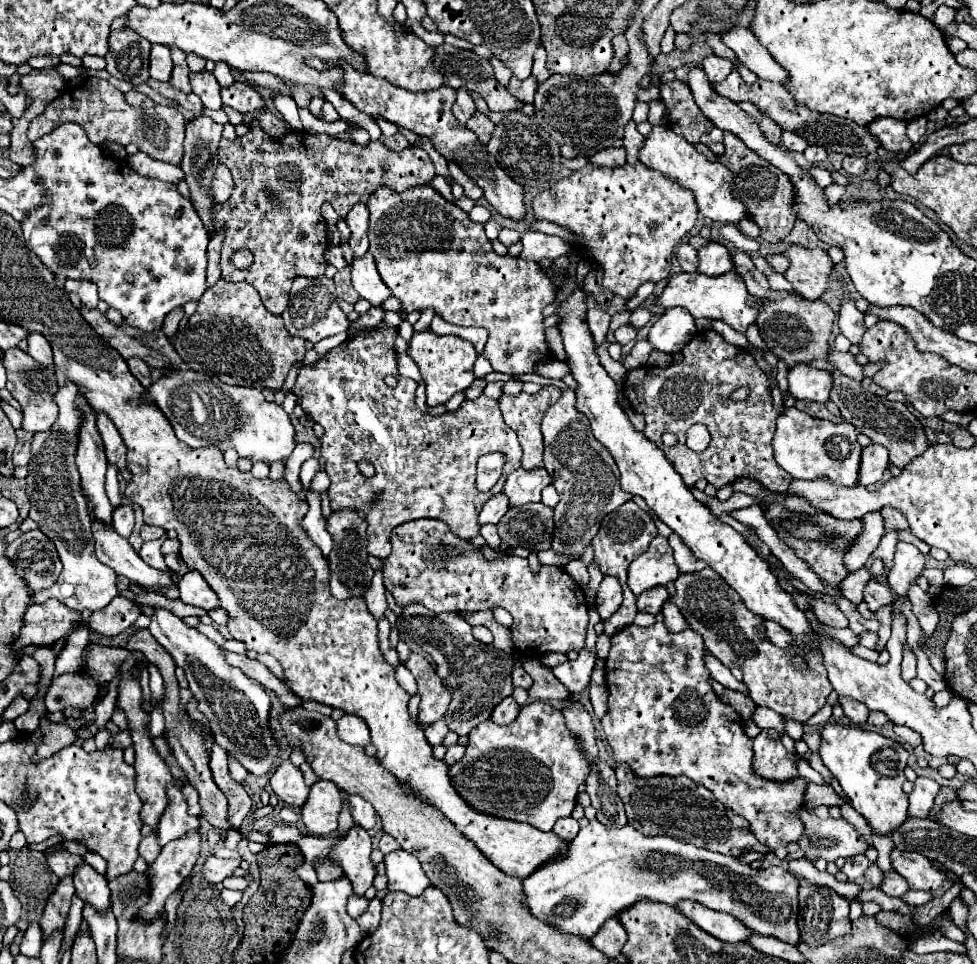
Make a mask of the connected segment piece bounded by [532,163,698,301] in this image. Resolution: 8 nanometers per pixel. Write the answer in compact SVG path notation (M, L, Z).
M588 163L584 169L574 171L572 175L556 181L550 189L538 193L532 199L532 211L536 219L552 221L560 227L566 227L572 235L578 237L578 243L570 249L586 259L592 265L598 265L604 271L602 287L610 289L622 299L632 299L636 289L646 281L660 281L670 277L672 255L676 247L684 241L690 229L696 223L698 207L694 195L688 189L682 189L676 181L664 177L658 171L648 169L642 163L624 165L620 169L596 169Z

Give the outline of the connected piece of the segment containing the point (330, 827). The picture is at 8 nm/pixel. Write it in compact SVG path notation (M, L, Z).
M324 779L316 781L310 787L308 801L300 809L308 833L320 837L334 833L338 827L336 819L340 813L340 805L342 805L342 797L338 787L332 781L324 781Z

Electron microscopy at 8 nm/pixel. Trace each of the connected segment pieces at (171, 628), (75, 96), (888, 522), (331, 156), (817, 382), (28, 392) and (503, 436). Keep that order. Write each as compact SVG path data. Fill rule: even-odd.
M156 609L150 623L150 633L154 639L172 655L176 665L186 671L190 691L198 701L198 711L208 719L216 743L234 753L238 763L252 775L268 775L276 769L284 749L276 743L270 729L270 695L260 683L250 681L238 667L226 663L218 645L214 645L206 635L182 623L180 617L166 609Z
M88 77L84 83L64 89L56 101L52 101L42 115L38 115L28 129L28 139L36 141L42 135L50 133L54 127L62 123L78 123L88 133L88 139L96 145L102 141L116 141L120 145L134 143L140 151L148 153L154 159L168 161L180 165L182 159L182 143L184 143L184 115L174 107L154 105L152 109L134 109L124 101L124 93L118 91L104 79Z
M889 506L884 507L882 509L882 517L884 519L886 533L888 531L902 531L909 528L906 518L897 509Z
M254 123L252 131L244 137L238 137L234 141L222 139L218 147L218 159L230 169L234 177L234 191L230 199L214 207L216 229L220 229L220 225L226 227L226 239L222 245L222 261L220 261L222 277L226 281L246 279L260 293L260 299L266 305L266 309L276 315L280 315L286 309L292 281L298 275L314 275L314 277L324 275L326 269L324 253L328 247L326 223L324 217L320 215L320 207L324 201L328 201L336 209L336 213L344 217L352 209L352 205L368 201L368 195L372 193L372 181L374 189L378 189L380 185L388 185L392 189L404 191L412 185L424 185L436 175L428 153L420 147L408 147L406 151L396 153L384 147L380 141L358 145L354 141L340 141L336 137L310 135L304 131L288 131L286 135L274 139L268 137L258 123ZM242 247L254 253L254 263L248 269L238 271L232 269L232 253Z
M796 365L788 371L788 385L790 395L796 399L828 403L832 391L832 373L812 369L808 365Z
M8 349L4 353L4 367L6 367L6 375L8 375L8 383L6 389L18 399L22 413L24 413L24 421L22 421L22 429L28 433L38 433L38 431L46 431L52 427L52 423L56 421L58 415L58 407L52 401L52 395L58 391L56 387L56 377L54 377L54 367L50 369L40 369L40 365L24 351L16 349Z
M384 321L376 325L372 331L364 335L348 337L344 343L328 351L320 361L312 365L304 365L298 371L296 385L290 389L292 395L296 395L296 405L302 407L302 411L316 423L324 427L322 435L322 457L326 459L324 471L330 477L330 507L332 511L344 511L344 509L356 509L366 523L368 523L368 553L386 559L392 551L390 547L390 533L396 525L414 521L414 519L440 519L444 521L452 533L456 533L460 539L472 539L478 535L478 513L484 507L484 503L498 495L504 487L506 477L520 467L522 449L518 443L518 437L508 425L502 421L502 413L498 409L498 403L488 397L478 397L474 401L464 401L454 413L446 415L430 415L422 413L416 403L416 381L398 375L398 355L394 351L394 341L398 339L398 329L392 325L386 325ZM386 375L398 375L398 387L390 389L384 383ZM502 451L506 455L506 465L502 471L502 477L490 491L478 491L476 489L476 461L480 455ZM358 461L368 461L374 465L376 475L364 477L358 469Z

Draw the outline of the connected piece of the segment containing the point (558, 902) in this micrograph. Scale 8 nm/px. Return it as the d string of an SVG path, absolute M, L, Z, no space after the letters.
M596 818L590 819L589 824L578 831L578 835L558 857L546 861L530 877L524 879L524 893L526 905L530 907L532 915L540 917L562 933L578 935L582 939L592 939L592 935L604 925L606 919L618 917L624 909L642 899L660 901L672 907L682 899L694 899L710 909L730 913L756 933L772 935L792 945L798 945L800 941L796 925L798 881L790 871L786 871L784 867L752 869L748 863L742 863L736 857L712 853L708 849L700 849L666 835L646 837L638 829L632 829L632 825L628 823L624 827L606 827Z

